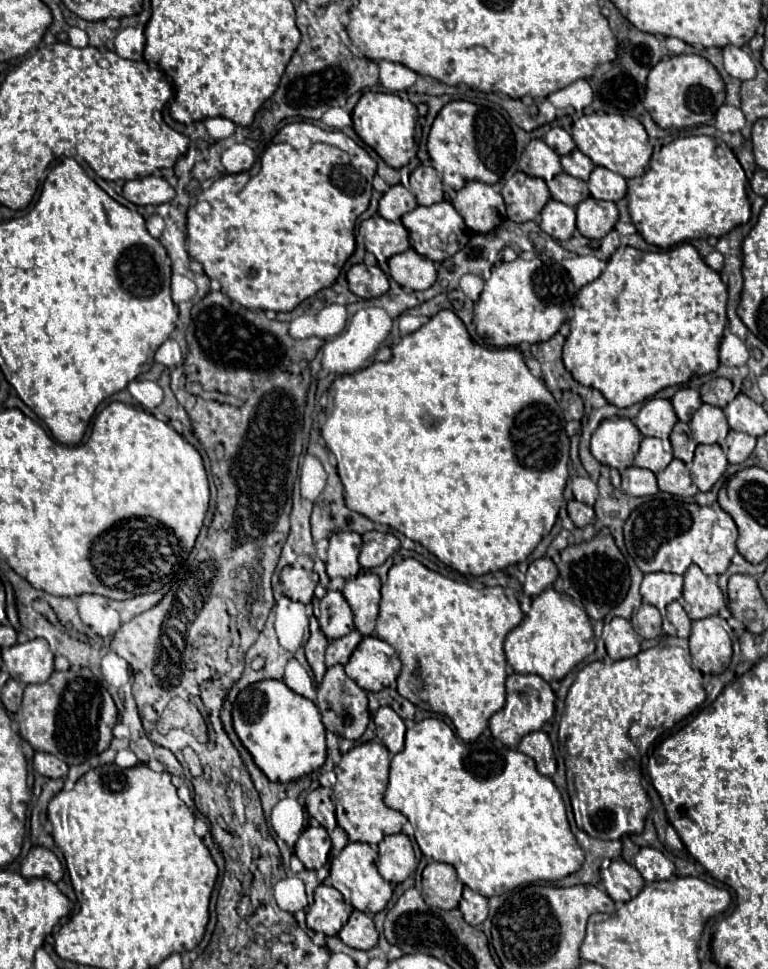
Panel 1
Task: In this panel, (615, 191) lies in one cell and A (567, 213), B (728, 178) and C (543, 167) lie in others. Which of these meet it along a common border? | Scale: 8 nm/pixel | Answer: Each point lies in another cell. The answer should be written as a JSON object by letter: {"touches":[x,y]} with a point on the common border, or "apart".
{"A":"apart","B":{"touches":[627,188]},"C":"apart"}

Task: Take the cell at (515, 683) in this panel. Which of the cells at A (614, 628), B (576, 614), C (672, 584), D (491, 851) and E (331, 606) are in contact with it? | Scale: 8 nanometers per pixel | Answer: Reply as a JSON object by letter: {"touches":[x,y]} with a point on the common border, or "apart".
{"A":"apart","B":{"touches":[530,674]},"C":"apart","D":{"touches":[508,747]},"E":"apart"}

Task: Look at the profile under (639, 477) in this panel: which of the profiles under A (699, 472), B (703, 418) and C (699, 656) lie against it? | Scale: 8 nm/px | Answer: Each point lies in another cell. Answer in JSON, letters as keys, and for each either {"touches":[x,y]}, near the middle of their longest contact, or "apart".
{"A":"apart","B":"apart","C":"apart"}

